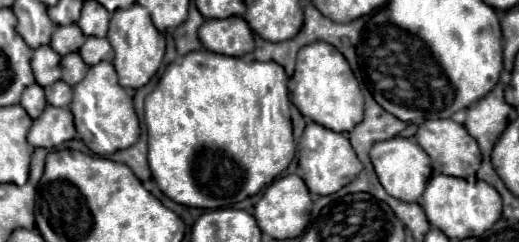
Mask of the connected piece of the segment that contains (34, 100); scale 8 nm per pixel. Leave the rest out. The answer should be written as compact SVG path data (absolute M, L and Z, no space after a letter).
M32 84L24 90L20 106L30 114L30 118L38 118L42 114L42 110L46 108L46 98L44 98L44 90L38 84Z

